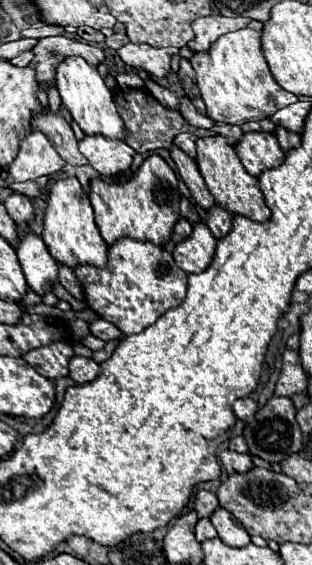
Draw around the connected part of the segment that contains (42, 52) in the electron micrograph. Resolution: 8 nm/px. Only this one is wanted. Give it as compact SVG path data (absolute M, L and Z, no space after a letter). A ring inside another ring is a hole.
M65 35L39 39L39 43L33 47L33 55L35 57L29 63L29 67L35 71L35 79L39 83L37 97L43 105L47 105L47 87L51 83L55 83L55 69L63 59L77 55L77 57L83 57L93 67L97 67L105 59L101 47L89 45L85 41L71 39L71 37L65 37Z

